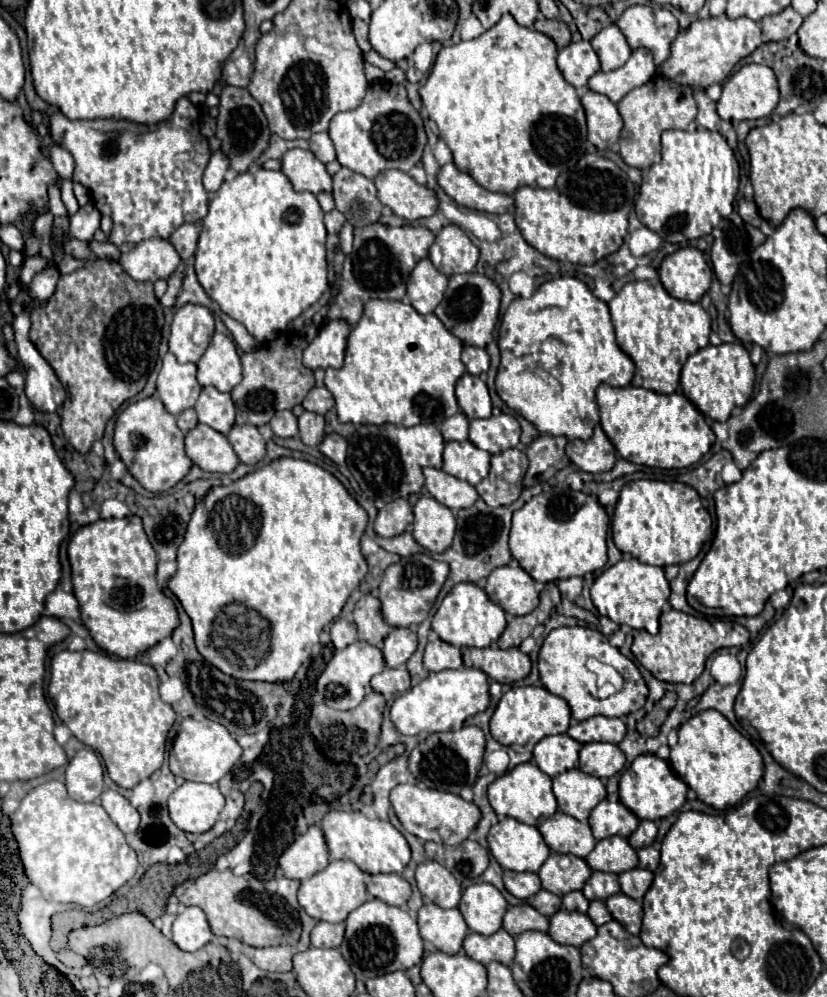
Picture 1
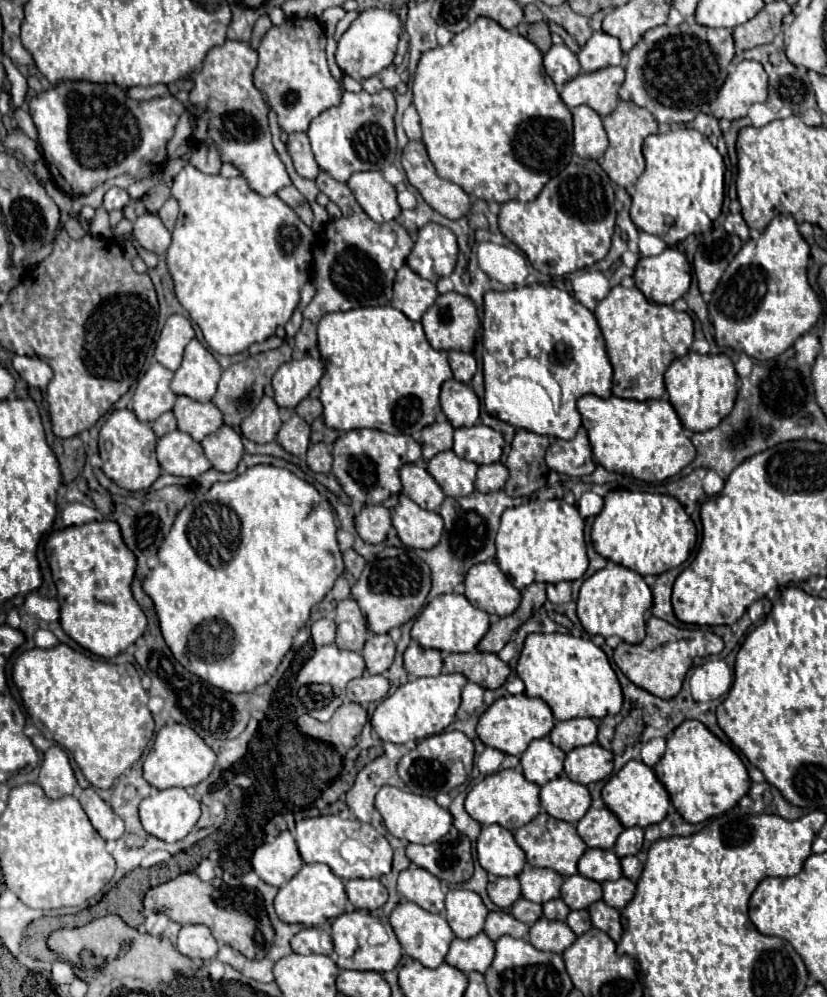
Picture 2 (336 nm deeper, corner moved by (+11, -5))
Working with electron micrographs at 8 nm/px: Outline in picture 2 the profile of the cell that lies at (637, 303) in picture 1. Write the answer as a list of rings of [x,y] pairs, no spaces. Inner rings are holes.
[[[621,285],[613,287],[611,293],[597,303],[595,317],[613,365],[613,395],[635,401],[661,399],[665,393],[665,369],[675,357],[685,355],[693,343],[691,317],[687,313],[677,313],[669,305],[647,301],[637,287],[625,289]]]

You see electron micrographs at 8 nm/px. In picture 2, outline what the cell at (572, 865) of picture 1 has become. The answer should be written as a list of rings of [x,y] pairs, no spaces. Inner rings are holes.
[[[529,867],[521,873],[521,895],[533,903],[547,903],[559,897],[563,877],[551,869]]]

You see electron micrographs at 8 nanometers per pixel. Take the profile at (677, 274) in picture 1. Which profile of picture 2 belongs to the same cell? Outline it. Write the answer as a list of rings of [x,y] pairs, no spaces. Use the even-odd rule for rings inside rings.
[[[667,247],[655,257],[639,259],[633,279],[649,301],[671,305],[687,293],[691,285],[691,265],[684,252]]]

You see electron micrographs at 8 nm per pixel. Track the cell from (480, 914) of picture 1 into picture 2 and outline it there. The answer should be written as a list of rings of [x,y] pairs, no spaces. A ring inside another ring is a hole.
[[[451,889],[445,899],[445,917],[459,939],[471,939],[483,931],[487,907],[481,897],[467,889]]]

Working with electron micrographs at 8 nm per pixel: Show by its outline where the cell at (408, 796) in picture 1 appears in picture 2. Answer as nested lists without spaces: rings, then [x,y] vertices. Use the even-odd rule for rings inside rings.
[[[389,785],[381,787],[375,797],[375,807],[379,809],[389,833],[399,839],[407,839],[409,843],[421,843],[421,845],[435,843],[443,835],[447,835],[453,825],[453,817],[447,809],[439,807],[431,797],[415,795],[409,791],[407,785],[405,787],[389,787]]]

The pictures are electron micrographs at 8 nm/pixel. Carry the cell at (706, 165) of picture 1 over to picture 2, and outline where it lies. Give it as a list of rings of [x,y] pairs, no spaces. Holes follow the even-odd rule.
[[[675,129],[669,133],[649,135],[643,143],[645,171],[635,183],[631,205],[633,223],[651,235],[675,245],[697,233],[699,213],[717,219],[725,198],[725,163],[717,147],[697,129]]]

